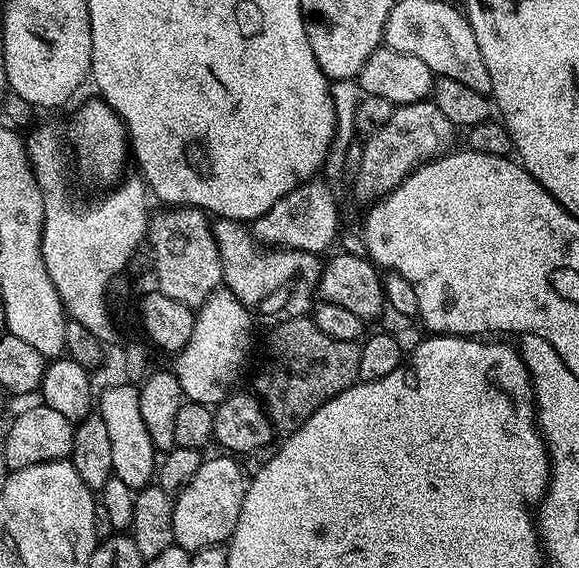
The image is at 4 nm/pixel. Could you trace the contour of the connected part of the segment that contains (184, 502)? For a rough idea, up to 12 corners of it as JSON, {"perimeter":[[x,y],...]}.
{"perimeter":[[234,456],[204,459],[175,497],[175,544],[230,542],[249,481]]}

